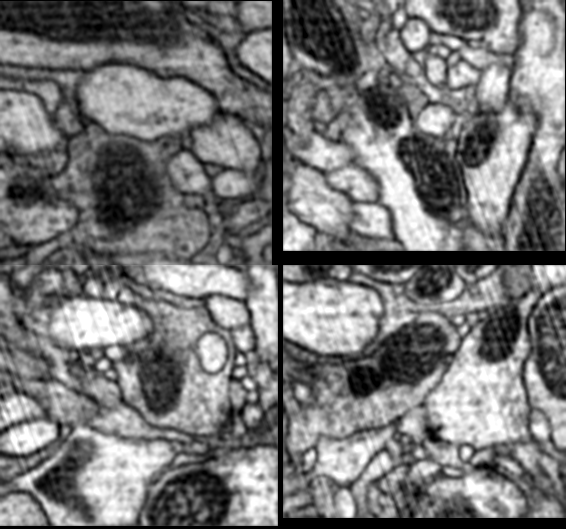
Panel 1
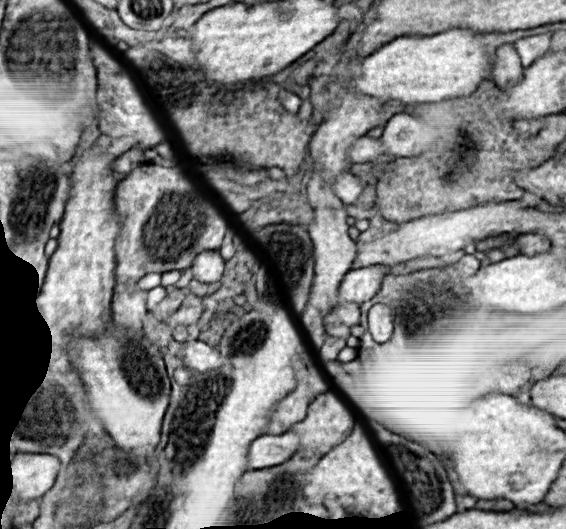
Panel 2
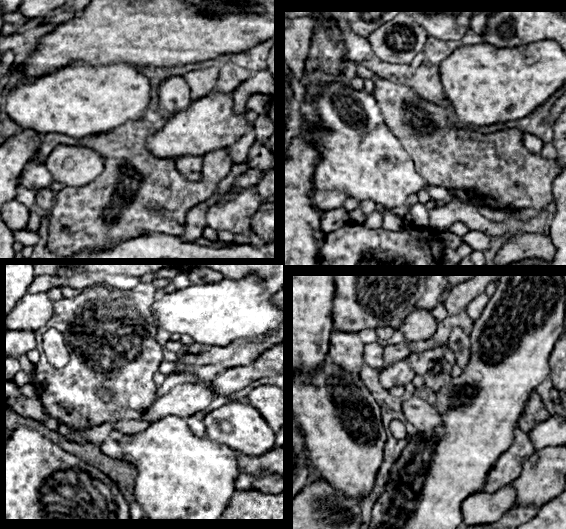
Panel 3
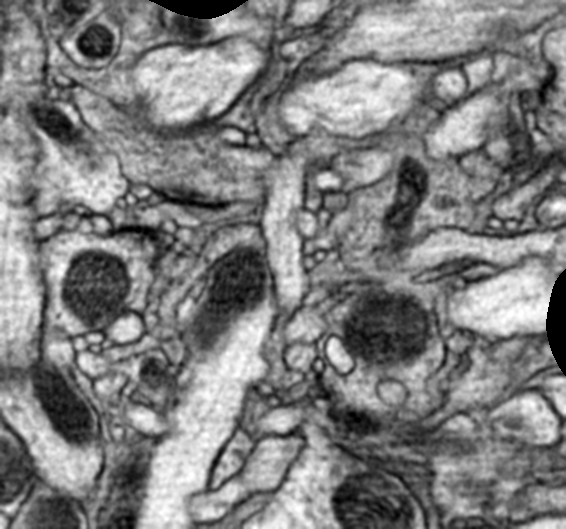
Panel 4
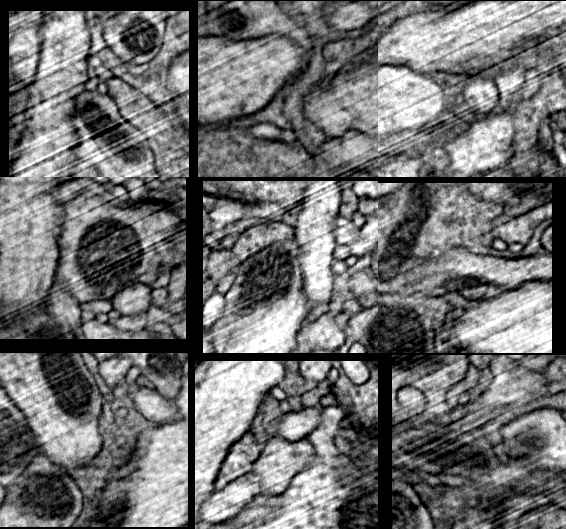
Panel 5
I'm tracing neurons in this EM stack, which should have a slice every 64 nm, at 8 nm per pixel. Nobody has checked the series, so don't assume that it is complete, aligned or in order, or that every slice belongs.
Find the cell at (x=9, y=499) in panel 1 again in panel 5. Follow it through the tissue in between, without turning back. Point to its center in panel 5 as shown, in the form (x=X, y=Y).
(x=543, y=521)

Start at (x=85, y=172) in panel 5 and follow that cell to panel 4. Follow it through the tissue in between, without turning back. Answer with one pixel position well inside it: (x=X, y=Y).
(x=47, y=203)

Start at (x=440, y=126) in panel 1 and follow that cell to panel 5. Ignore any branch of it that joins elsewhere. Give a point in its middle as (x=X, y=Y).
(x=153, y=407)

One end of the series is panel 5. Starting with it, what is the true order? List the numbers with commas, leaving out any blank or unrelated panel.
5, 4, 3, 2, 1

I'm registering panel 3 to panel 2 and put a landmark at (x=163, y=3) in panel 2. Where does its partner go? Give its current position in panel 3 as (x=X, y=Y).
(x=416, y=38)

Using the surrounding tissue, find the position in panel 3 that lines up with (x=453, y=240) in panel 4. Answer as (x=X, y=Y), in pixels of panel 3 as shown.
(x=164, y=246)

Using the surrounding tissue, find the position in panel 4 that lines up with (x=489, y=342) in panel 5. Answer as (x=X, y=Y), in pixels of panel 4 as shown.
(x=492, y=321)

